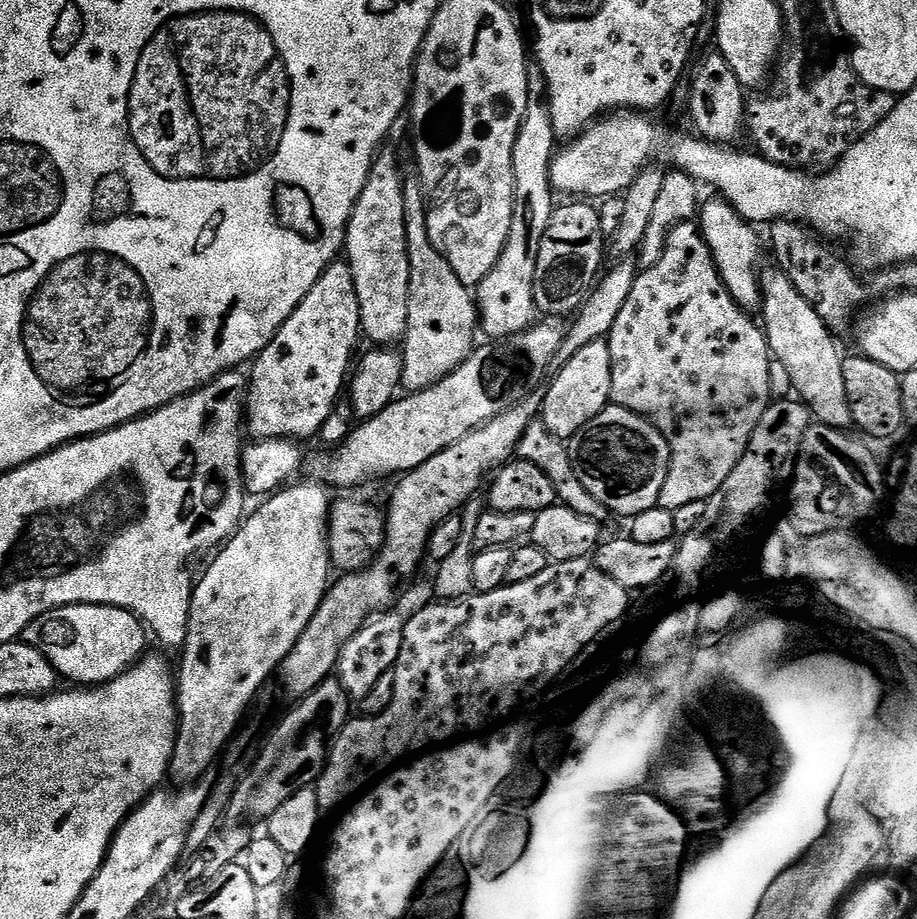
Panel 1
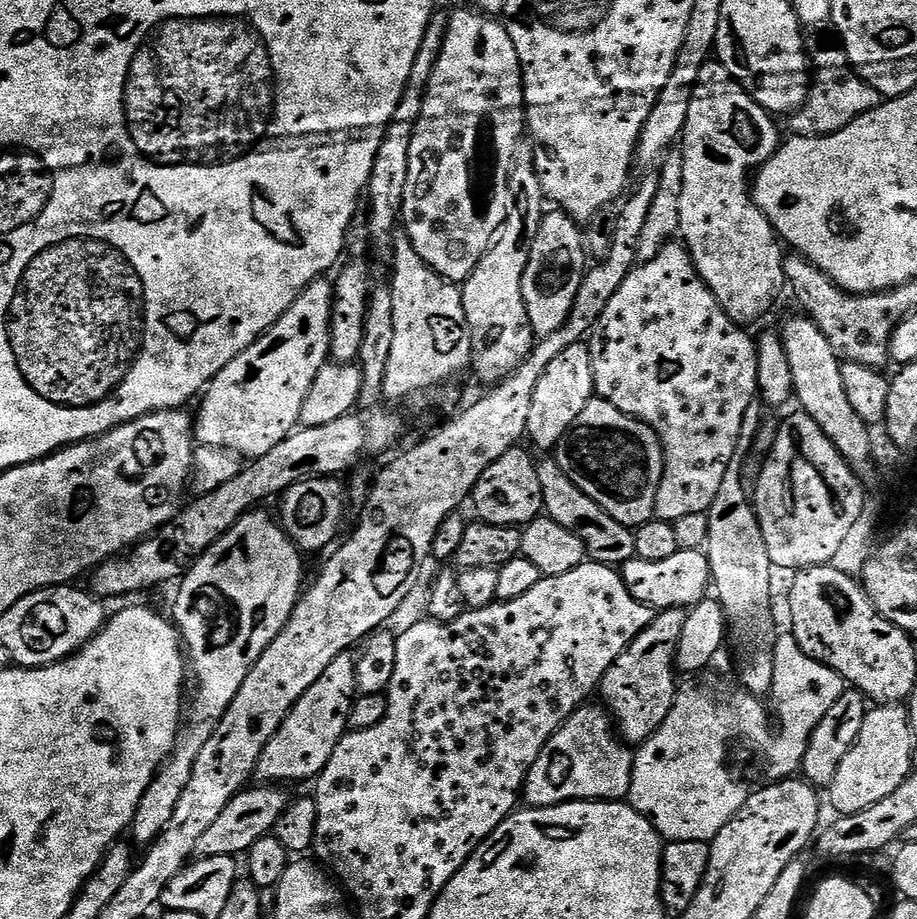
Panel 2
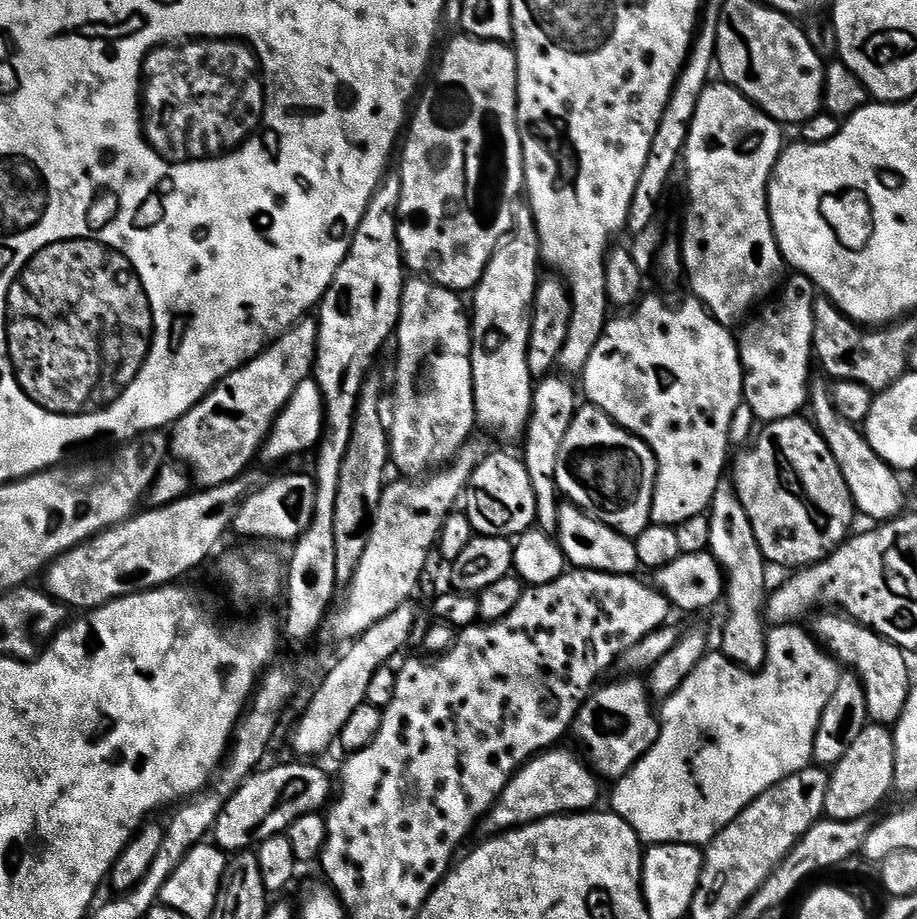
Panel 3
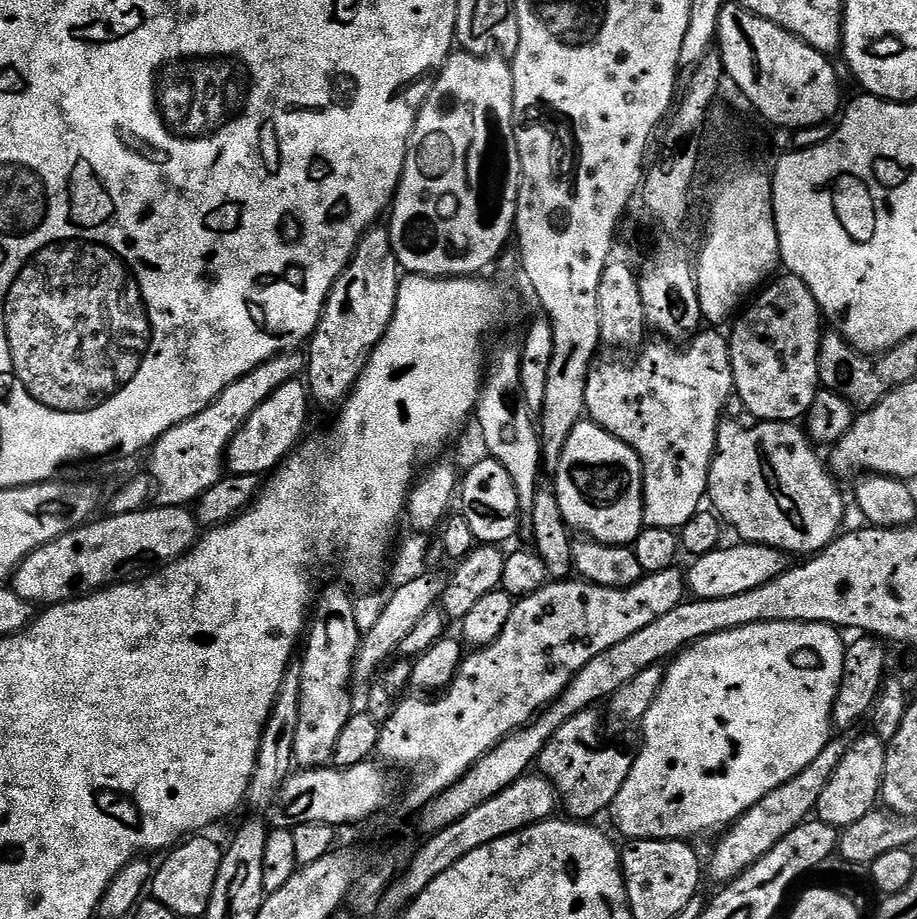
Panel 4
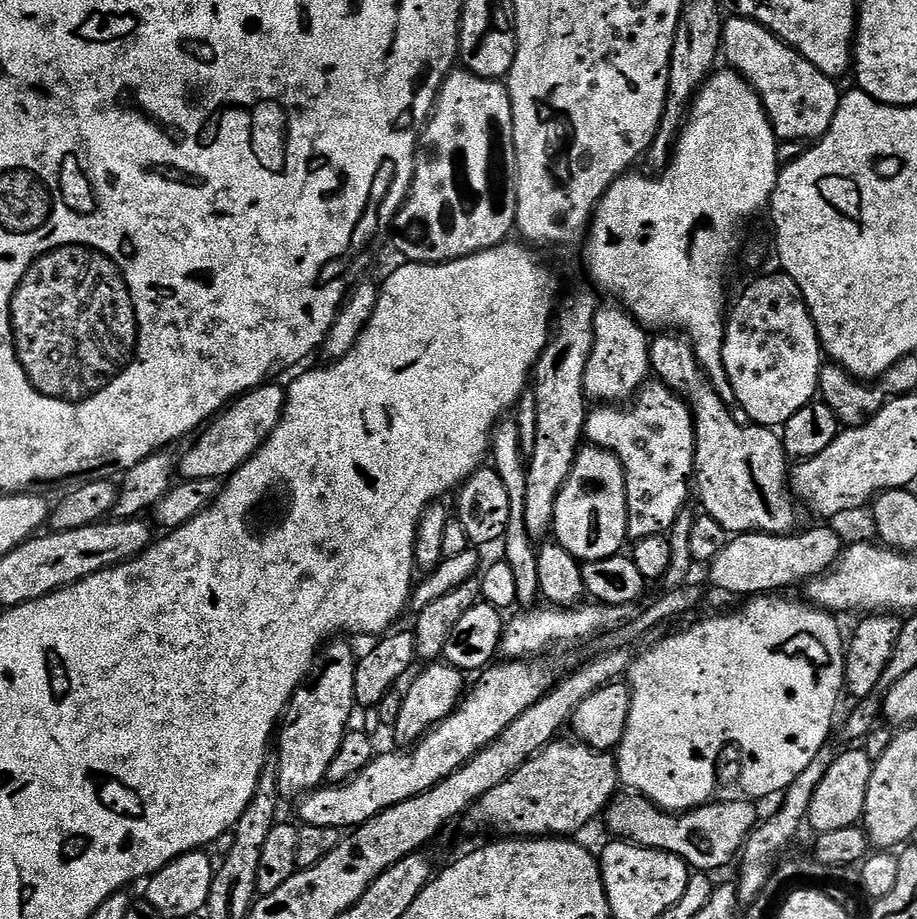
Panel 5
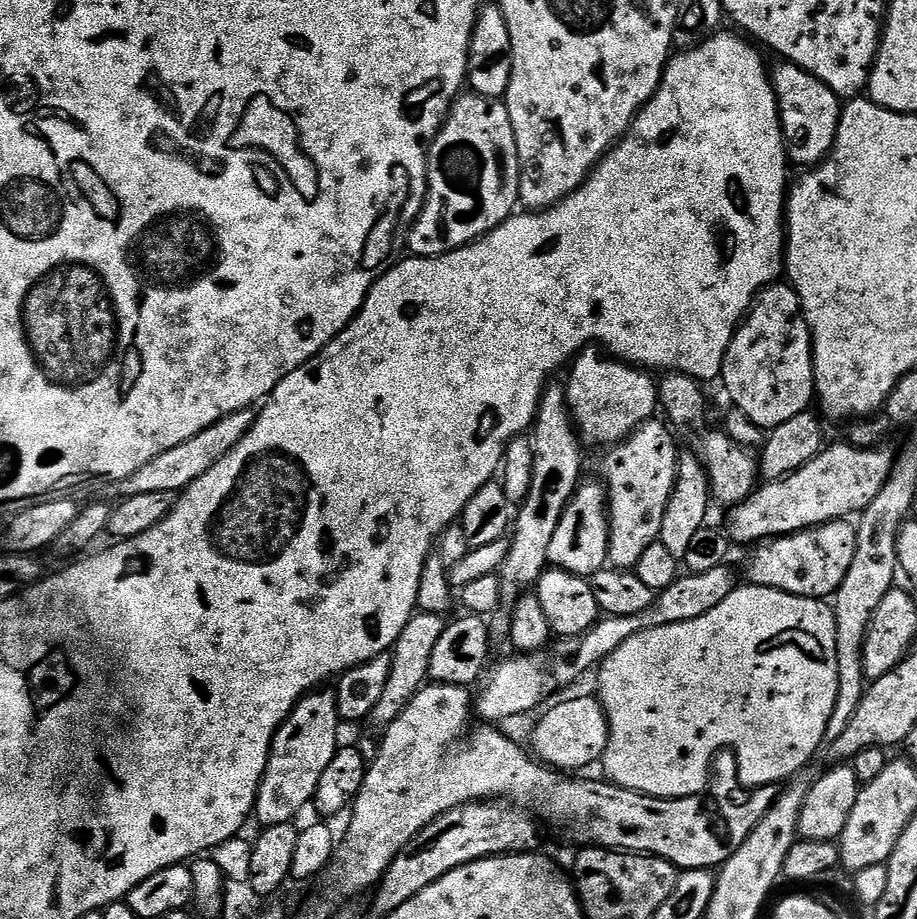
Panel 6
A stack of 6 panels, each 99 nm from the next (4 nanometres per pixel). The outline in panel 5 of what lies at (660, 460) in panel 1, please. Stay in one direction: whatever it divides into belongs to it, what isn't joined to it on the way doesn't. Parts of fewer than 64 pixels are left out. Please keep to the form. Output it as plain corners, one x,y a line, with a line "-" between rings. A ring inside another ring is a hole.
595,446
581,447
576,453
576,464
554,506
552,532
555,543
581,562
605,560
625,551
629,543
626,474
615,454

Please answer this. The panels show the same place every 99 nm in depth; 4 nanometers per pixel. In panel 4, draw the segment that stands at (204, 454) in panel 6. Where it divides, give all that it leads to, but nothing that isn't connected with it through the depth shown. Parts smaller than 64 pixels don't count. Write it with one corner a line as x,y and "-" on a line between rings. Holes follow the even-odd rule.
301,379
287,380
258,406
247,422
232,436
225,453
229,473
236,476
264,476
280,466
294,452
305,435
310,394

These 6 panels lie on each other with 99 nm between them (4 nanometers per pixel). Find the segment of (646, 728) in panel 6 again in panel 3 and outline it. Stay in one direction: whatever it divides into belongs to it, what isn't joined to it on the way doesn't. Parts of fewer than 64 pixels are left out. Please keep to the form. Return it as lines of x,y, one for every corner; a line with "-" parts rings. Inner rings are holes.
776,626
767,633
768,656
765,658
764,667
760,671
748,671
740,667
735,661
723,654
709,654
694,666
690,678
678,686
674,694
670,694
663,701
664,709
659,709
660,733
658,742
646,753
644,757
615,785
612,792
611,811
621,816
639,834
641,841
645,845
654,844
695,844
697,846
707,846
711,844
746,806
750,806
760,797
763,792
770,790
778,782
790,778
790,774
798,774
803,768
809,767
813,763
814,738
818,734
818,722
822,722
822,710
826,710
826,702
834,698
834,690
838,690
838,682
842,675
842,668
839,663
822,647
820,640
811,631
803,632
800,626

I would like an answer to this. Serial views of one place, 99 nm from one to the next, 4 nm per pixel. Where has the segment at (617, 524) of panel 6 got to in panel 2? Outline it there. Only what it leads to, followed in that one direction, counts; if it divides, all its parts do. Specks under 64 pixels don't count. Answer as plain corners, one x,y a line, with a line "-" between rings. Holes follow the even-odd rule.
669,242
653,261
637,264
632,269
632,273
624,279
622,286
618,286
614,298
610,298
610,302
606,302
606,310
602,310
602,318
591,333
590,347
594,366
595,395
599,399
618,406
618,410
622,410
622,414
632,416
635,420
641,420
646,426
653,428
664,451
664,473
658,486
654,513
657,520
674,522
686,514
708,512
715,495
718,494
718,488
726,475
726,468
735,452
735,442
742,427
742,418
745,417
746,408
758,396
756,340
748,337
744,332
747,331
741,325
733,322
726,314
726,310
722,310
718,298
714,298
710,286
706,286
706,282
698,274
692,261
692,255
688,253
683,243

